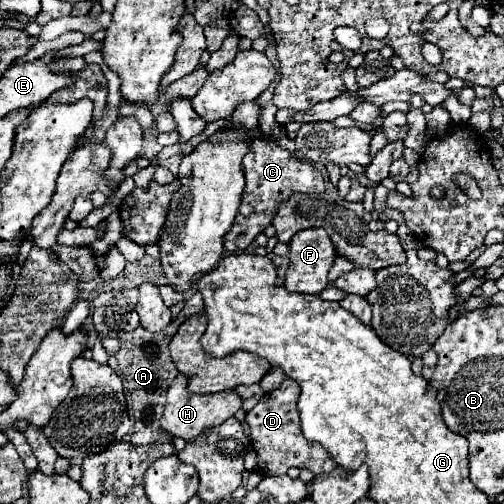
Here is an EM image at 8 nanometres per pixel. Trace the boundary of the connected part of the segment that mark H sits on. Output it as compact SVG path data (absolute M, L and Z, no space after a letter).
M179 374L167 390L167 404L165 404L165 412L161 418L161 426L173 436L193 442L199 434L205 434L205 430L209 430L211 426L219 426L223 420L231 418L241 408L241 396L235 390L223 390L217 394L199 396L199 394L191 394L187 390L187 384L189 384L189 378Z

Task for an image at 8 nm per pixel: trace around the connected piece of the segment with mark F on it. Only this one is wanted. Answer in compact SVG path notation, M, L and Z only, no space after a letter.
M307 228L289 240L289 268L285 274L285 288L301 294L321 294L329 280L327 274L335 262L335 246L323 228Z

